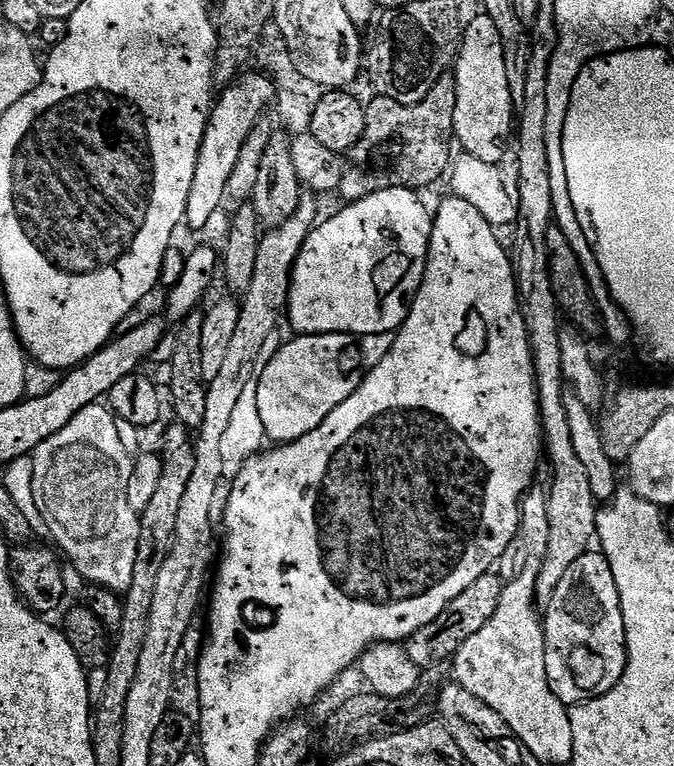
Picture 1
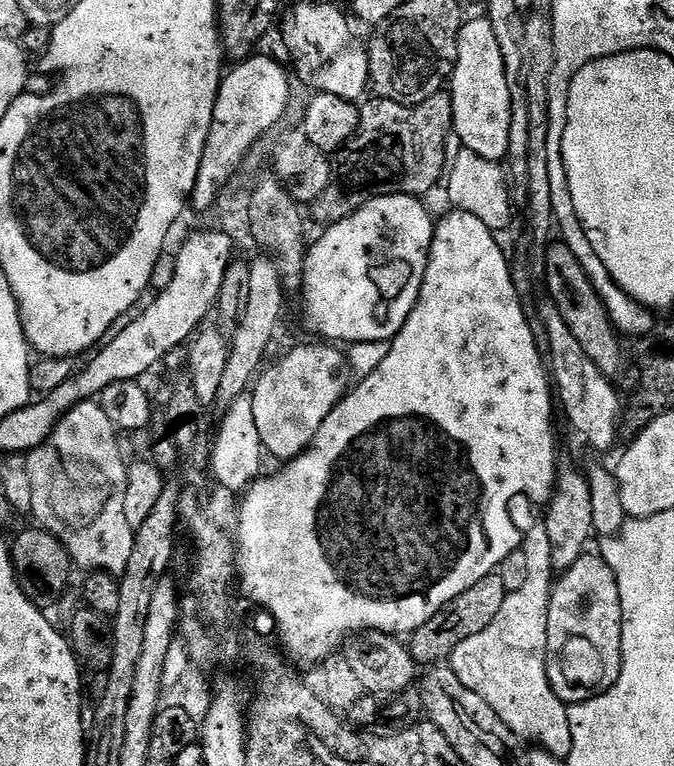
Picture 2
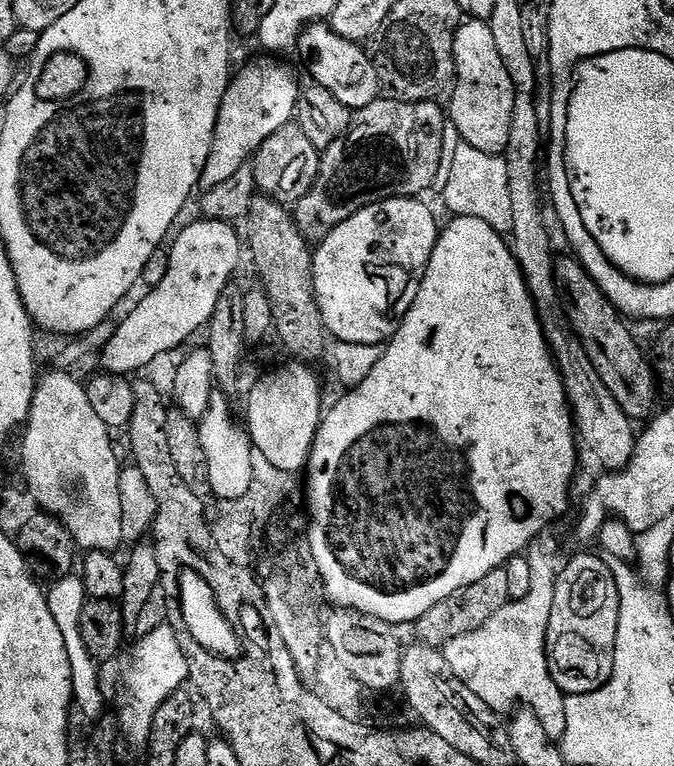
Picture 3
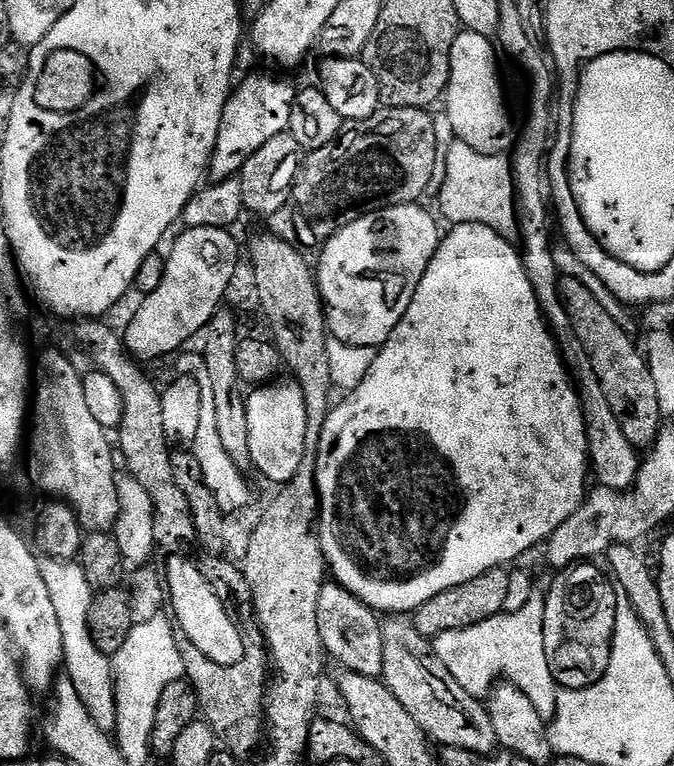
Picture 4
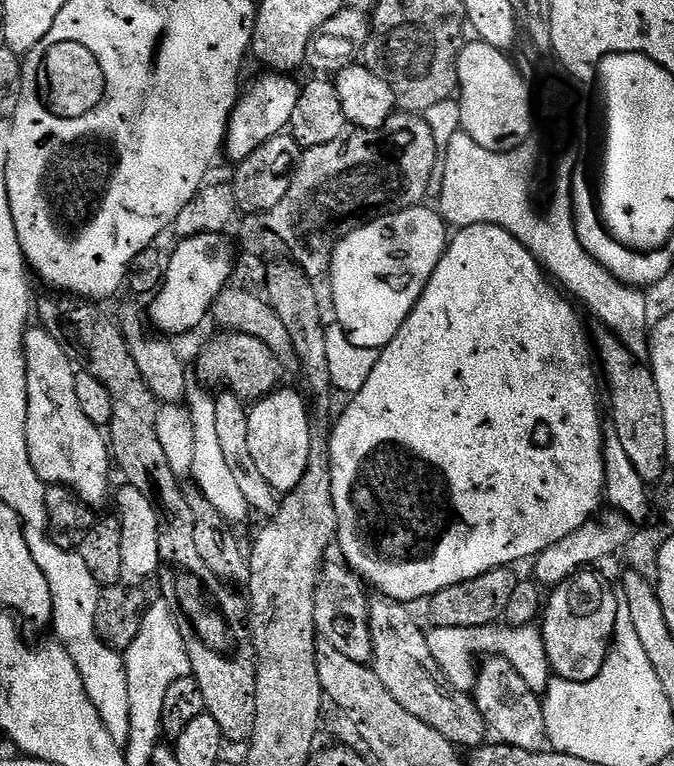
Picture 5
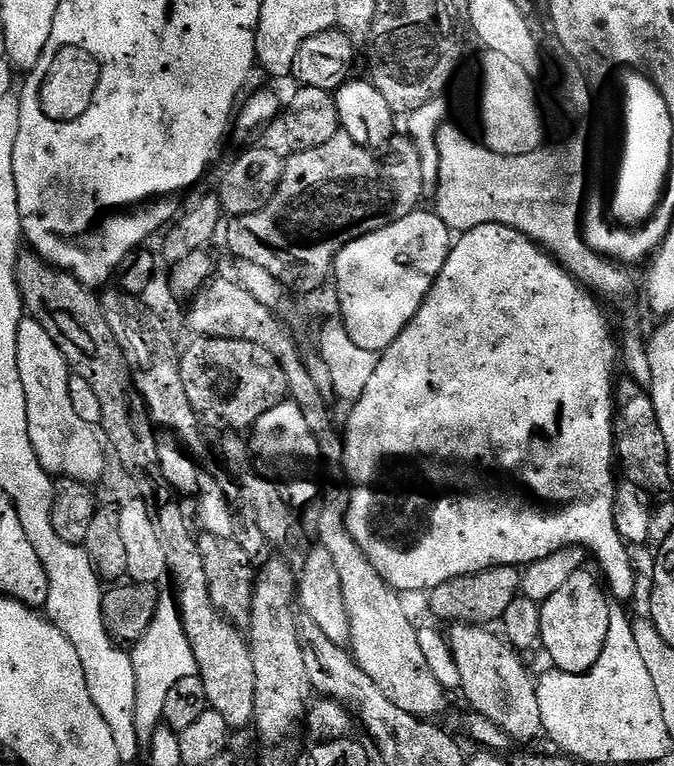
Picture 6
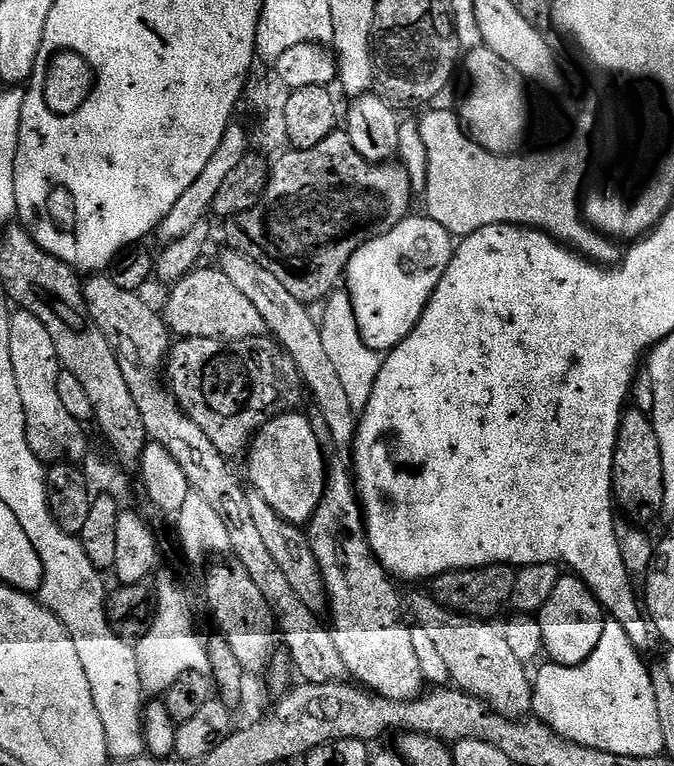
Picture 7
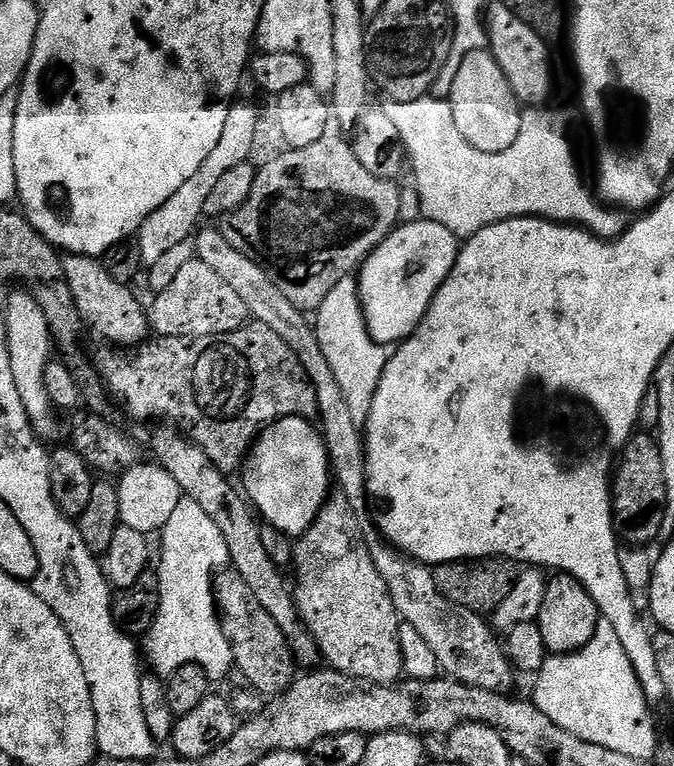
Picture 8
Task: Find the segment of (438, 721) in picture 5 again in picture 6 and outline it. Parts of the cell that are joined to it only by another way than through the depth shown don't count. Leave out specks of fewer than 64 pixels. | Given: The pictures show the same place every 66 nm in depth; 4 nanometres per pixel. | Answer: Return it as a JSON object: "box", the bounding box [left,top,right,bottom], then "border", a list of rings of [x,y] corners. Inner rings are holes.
{"box":[318,487,448,719],"border":[[[343,487],[332,488],[324,496],[324,504],[318,516],[318,534],[321,547],[330,550],[334,558],[335,569],[342,579],[343,597],[346,600],[347,614],[351,622],[350,650],[353,659],[360,669],[366,671],[370,678],[377,683],[378,688],[385,694],[394,706],[414,714],[420,719],[431,719],[448,706],[448,692],[431,673],[423,655],[422,646],[418,643],[417,625],[414,626],[402,600],[403,597],[395,589],[389,587],[364,554],[348,530],[348,493]]]}

